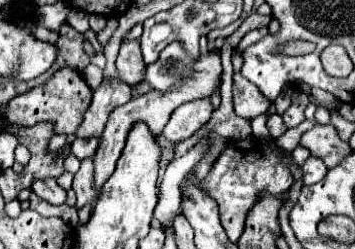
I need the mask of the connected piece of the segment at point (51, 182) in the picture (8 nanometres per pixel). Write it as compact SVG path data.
M38 179L32 183L32 191L52 205L62 205L66 199L66 191L56 185L56 179Z

